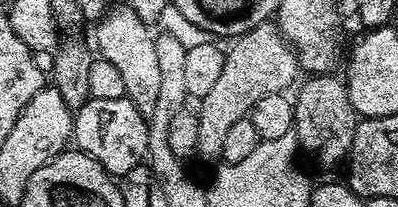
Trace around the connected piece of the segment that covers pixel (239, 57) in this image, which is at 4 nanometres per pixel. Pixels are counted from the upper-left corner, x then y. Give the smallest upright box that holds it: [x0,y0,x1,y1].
[196,21,300,159]

